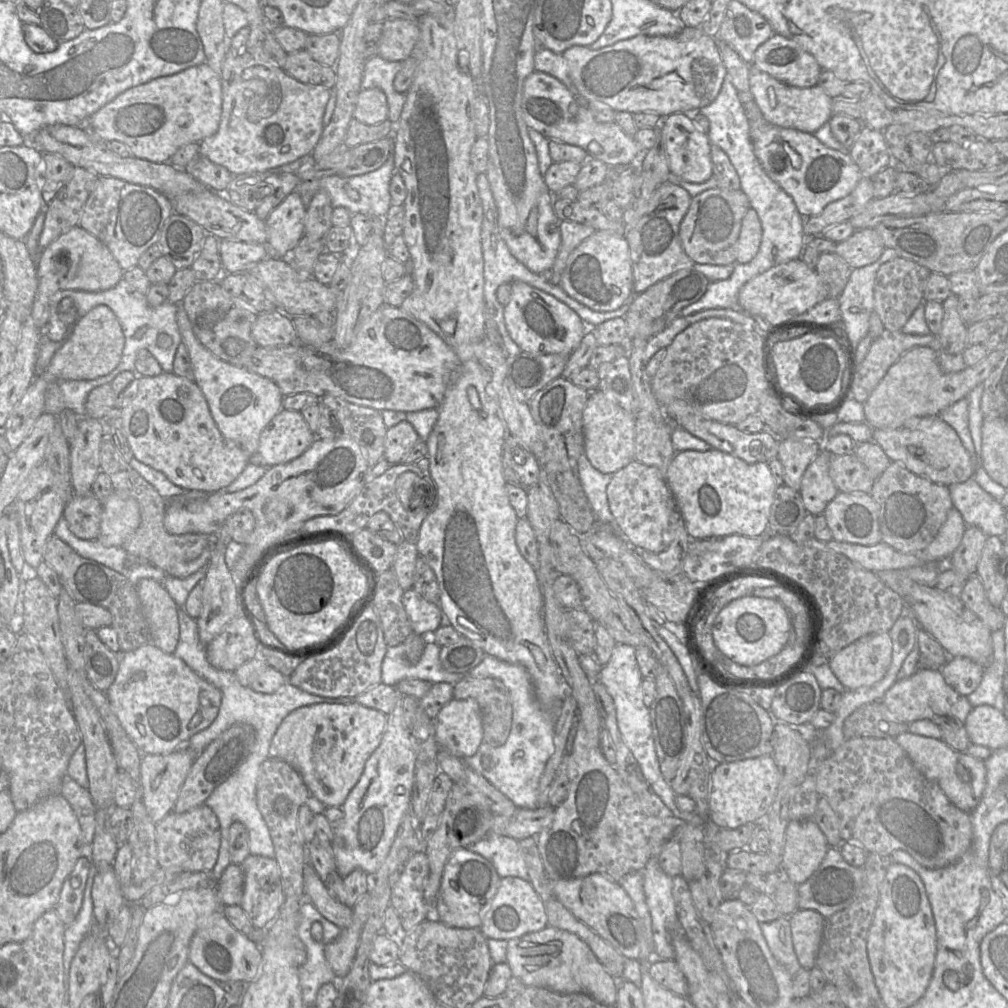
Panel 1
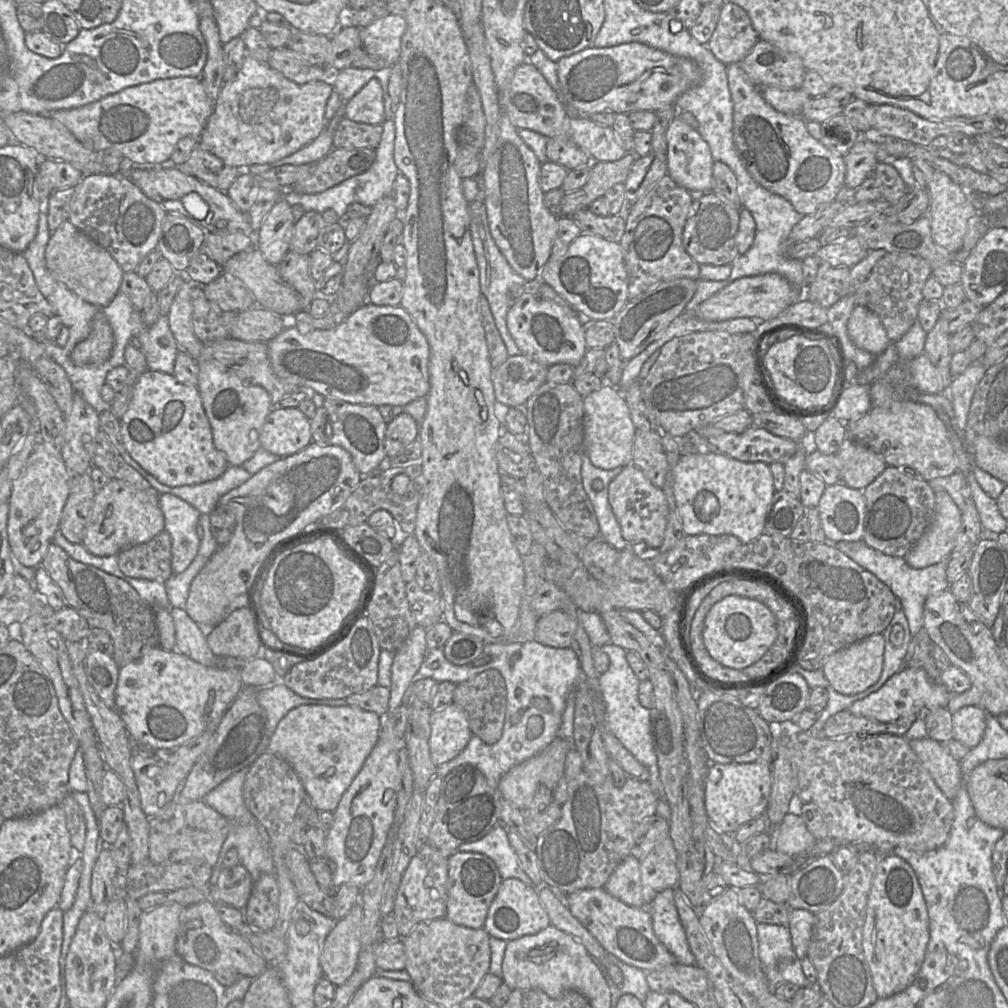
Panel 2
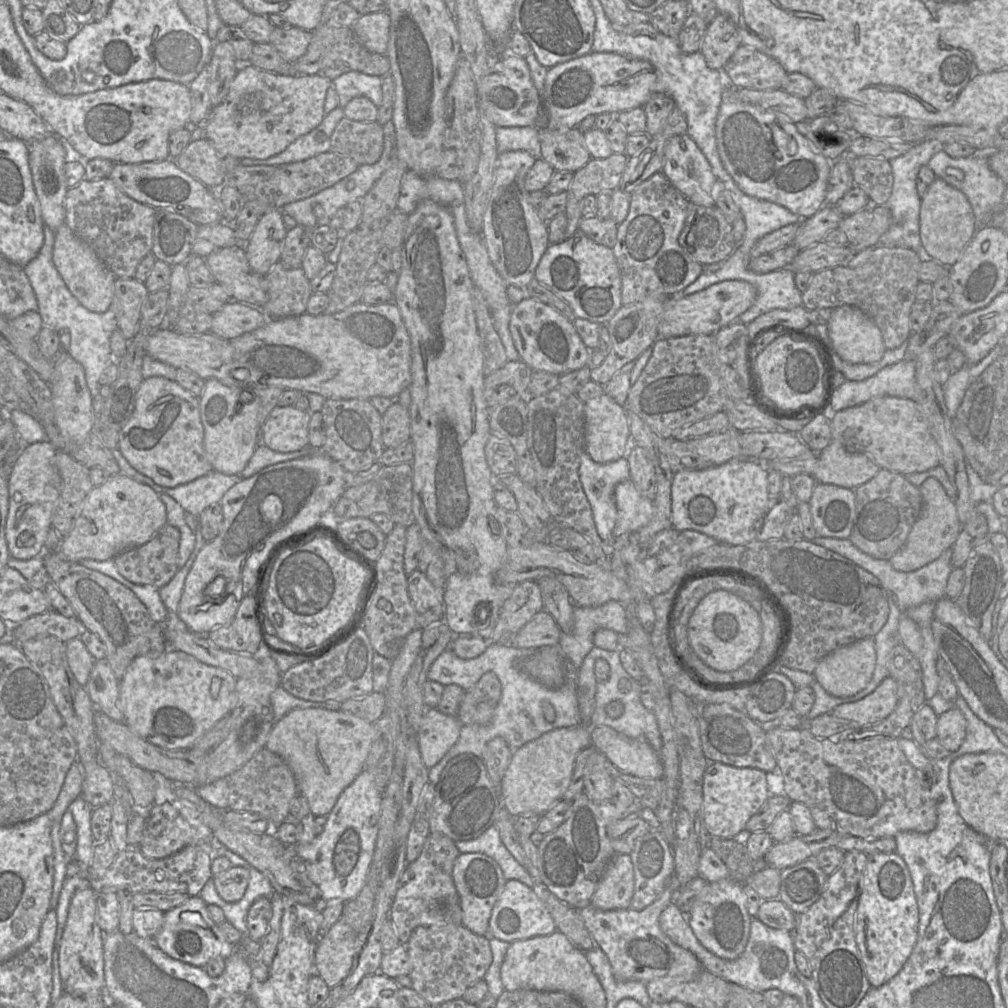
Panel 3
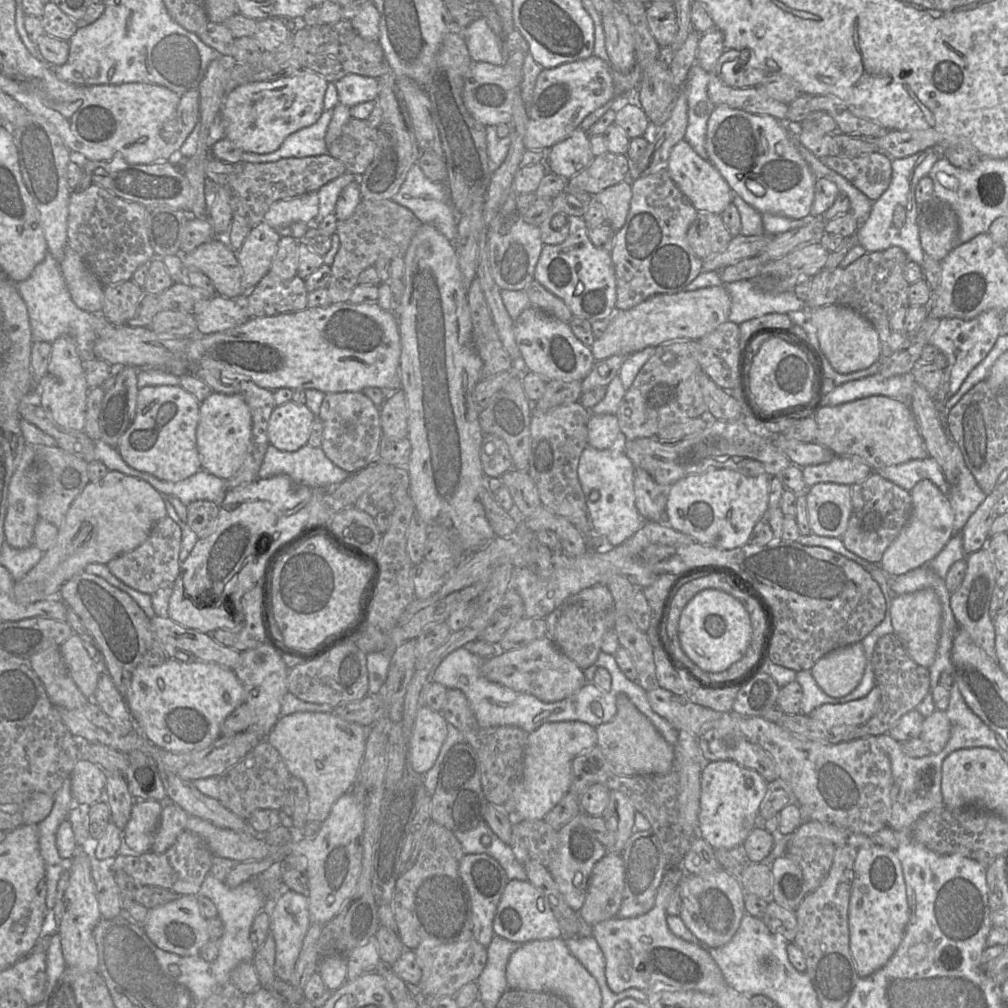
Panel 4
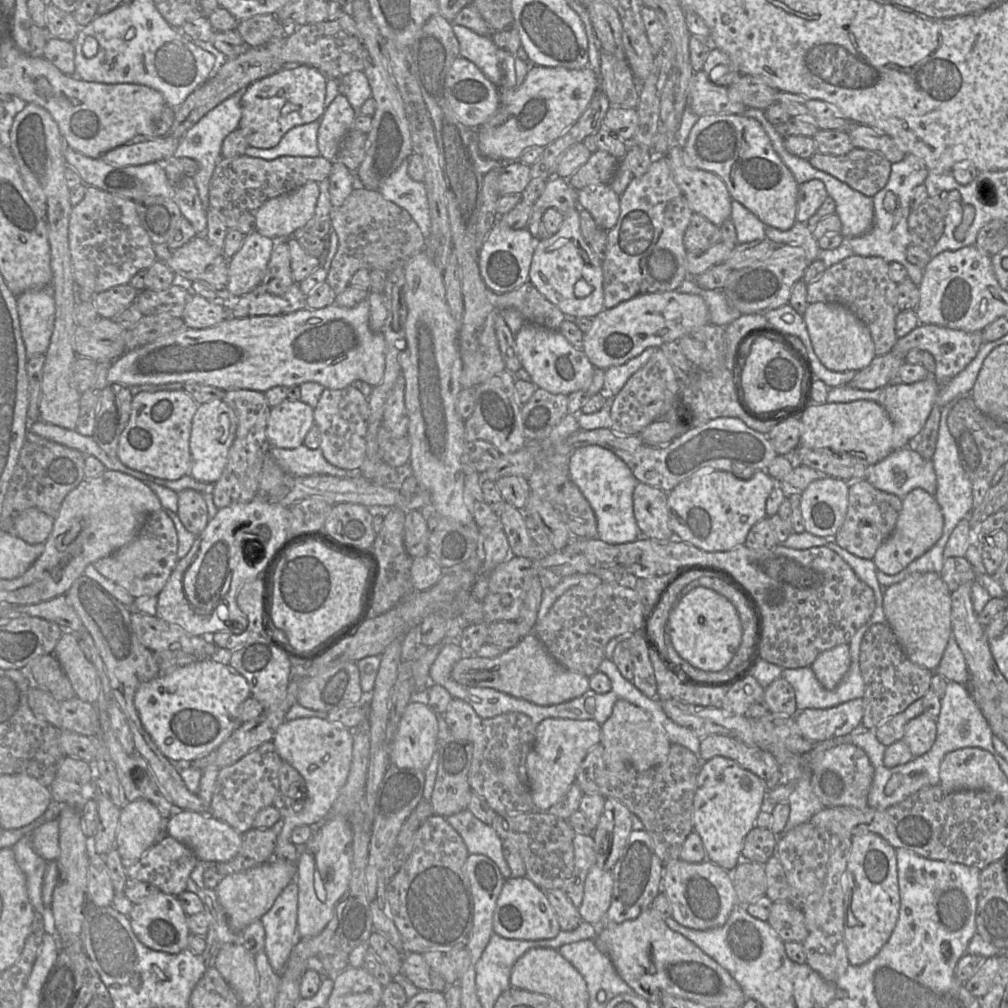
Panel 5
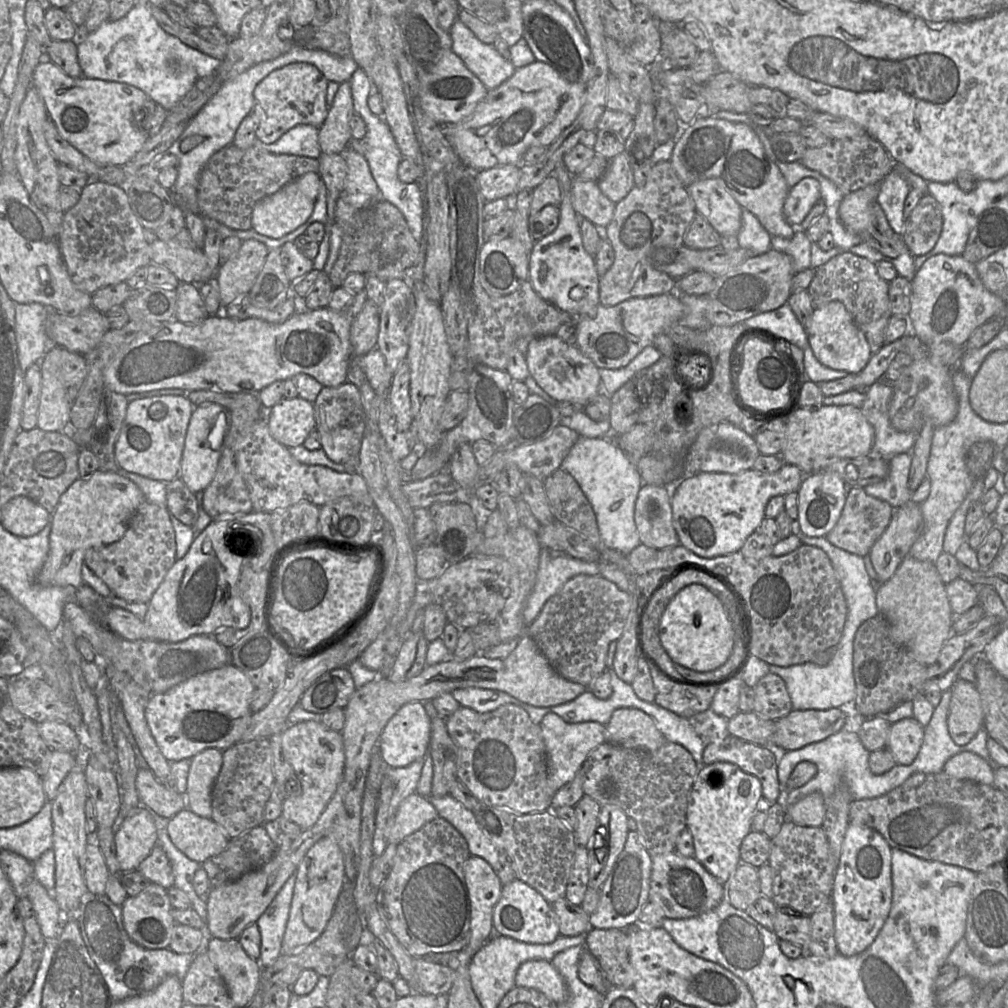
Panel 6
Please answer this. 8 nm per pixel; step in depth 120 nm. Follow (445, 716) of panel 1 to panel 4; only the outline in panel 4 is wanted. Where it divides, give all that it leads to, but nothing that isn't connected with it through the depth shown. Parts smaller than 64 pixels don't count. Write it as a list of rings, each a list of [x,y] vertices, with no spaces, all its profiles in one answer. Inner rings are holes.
[[[424,705],[417,713],[407,746],[407,763],[424,775],[434,765],[448,733],[448,722],[440,712]]]

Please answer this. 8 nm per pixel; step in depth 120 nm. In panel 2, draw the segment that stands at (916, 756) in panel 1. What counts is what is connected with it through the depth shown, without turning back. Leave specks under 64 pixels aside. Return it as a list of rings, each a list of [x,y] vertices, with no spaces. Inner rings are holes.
[[[928,737],[910,740],[908,744],[939,789],[952,801],[964,785],[960,762],[941,743]]]

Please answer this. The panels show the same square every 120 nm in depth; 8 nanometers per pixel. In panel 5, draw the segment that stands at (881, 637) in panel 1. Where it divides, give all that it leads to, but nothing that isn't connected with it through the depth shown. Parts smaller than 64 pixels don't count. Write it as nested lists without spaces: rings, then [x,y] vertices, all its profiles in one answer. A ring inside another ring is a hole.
[[[840,644],[820,653],[810,667],[820,684],[833,690],[845,677],[850,664],[849,646]]]

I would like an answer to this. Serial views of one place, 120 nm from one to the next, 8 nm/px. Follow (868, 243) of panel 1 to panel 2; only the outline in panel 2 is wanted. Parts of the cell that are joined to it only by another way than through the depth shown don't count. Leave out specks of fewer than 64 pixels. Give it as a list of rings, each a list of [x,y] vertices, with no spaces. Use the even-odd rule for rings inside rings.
[[[855,235],[841,241],[823,244],[814,256],[818,258],[820,263],[826,263],[833,267],[852,266],[863,260],[868,252]]]

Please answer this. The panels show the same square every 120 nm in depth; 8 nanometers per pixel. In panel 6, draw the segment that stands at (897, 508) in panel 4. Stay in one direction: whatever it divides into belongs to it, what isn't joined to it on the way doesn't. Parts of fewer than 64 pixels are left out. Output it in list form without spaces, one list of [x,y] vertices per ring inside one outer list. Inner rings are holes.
[[[849,486],[841,515],[834,528],[825,537],[838,548],[861,557],[866,556],[889,525],[893,510],[894,508],[886,501],[866,494],[864,488]]]

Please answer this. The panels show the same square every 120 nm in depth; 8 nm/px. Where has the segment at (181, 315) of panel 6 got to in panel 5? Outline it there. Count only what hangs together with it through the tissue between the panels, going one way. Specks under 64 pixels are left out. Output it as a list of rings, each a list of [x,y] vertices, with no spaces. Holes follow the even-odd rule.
[[[193,293],[185,306],[182,319],[186,327],[205,329],[230,317],[228,301],[211,301]]]

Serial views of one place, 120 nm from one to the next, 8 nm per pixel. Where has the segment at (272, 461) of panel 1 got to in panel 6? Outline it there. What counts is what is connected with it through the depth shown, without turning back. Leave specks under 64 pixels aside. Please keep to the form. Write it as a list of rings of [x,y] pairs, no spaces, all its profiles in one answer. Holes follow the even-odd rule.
[[[299,396],[283,398],[266,411],[266,420],[277,442],[287,448],[301,446],[315,429],[314,406]]]

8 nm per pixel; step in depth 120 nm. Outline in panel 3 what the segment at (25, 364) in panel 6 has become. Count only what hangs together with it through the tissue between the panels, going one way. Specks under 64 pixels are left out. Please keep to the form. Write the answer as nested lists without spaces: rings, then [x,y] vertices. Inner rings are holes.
[[[44,225],[43,246],[23,269],[34,290],[38,302],[37,312],[42,318],[43,327],[58,333],[69,333],[70,345],[67,352],[82,365],[90,395],[95,398],[100,396],[99,378],[103,370],[111,363],[117,365],[117,359],[112,356],[110,348],[111,334],[118,329],[116,315],[112,310],[105,313],[90,312],[71,294],[53,262],[54,240],[55,232]]]

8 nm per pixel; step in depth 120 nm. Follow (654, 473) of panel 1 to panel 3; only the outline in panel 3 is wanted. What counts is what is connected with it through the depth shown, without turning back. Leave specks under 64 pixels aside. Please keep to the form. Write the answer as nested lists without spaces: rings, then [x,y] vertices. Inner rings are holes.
[[[631,479],[615,486],[614,500],[617,508],[614,538],[639,530],[646,526],[653,516],[653,500],[643,496]]]

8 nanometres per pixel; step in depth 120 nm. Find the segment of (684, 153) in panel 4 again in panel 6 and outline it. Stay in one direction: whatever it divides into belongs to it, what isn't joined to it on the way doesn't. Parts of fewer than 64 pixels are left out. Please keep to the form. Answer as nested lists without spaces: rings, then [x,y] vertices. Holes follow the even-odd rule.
[[[709,178],[686,187],[696,212],[701,214],[720,236],[737,237],[741,228],[742,207],[727,190],[721,178]]]

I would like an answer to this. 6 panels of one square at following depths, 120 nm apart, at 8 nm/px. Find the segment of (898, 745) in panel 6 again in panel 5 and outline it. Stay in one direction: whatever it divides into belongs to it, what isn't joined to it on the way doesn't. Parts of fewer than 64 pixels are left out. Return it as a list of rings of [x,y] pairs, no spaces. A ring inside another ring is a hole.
[[[922,713],[907,722],[902,740],[908,745],[914,757],[918,757],[930,750],[936,734],[936,718]]]

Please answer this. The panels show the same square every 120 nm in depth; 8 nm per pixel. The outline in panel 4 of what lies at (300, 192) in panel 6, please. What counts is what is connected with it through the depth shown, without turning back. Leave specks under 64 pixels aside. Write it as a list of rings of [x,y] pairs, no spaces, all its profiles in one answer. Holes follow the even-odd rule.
[[[313,191],[291,199],[275,201],[265,213],[263,222],[276,229],[296,221],[313,223],[318,210],[318,191]]]

